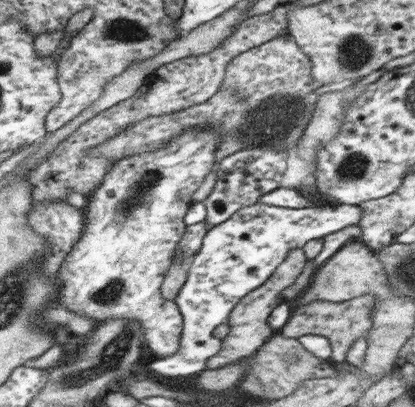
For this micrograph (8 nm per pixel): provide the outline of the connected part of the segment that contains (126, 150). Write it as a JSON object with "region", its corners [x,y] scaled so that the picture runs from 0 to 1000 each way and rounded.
{"region":[[[699,88],[651,98],[636,113],[588,128],[554,157],[535,221],[501,256],[482,256],[419,285],[347,295],[323,314],[308,314],[308,324],[280,334],[280,344],[260,344],[231,373],[280,388],[313,388],[342,373],[395,364],[424,329],[443,324],[448,314],[501,305],[530,305],[545,319],[540,354],[530,354],[525,369],[525,403],[593,364],[708,364],[723,354],[737,314],[747,310],[761,275],[761,251],[776,236],[761,231],[766,211],[776,206],[761,201],[752,167],[752,143],[742,143],[742,133],[733,133]]]}

